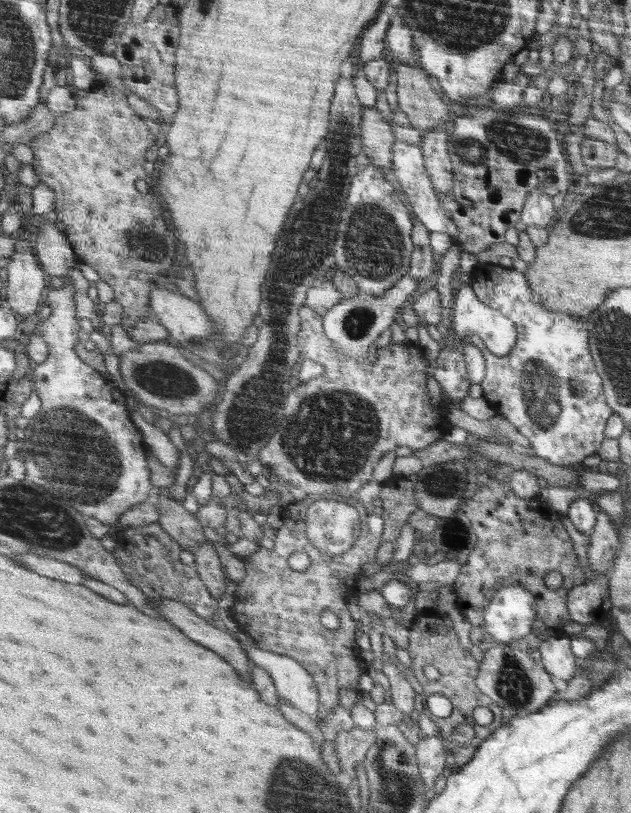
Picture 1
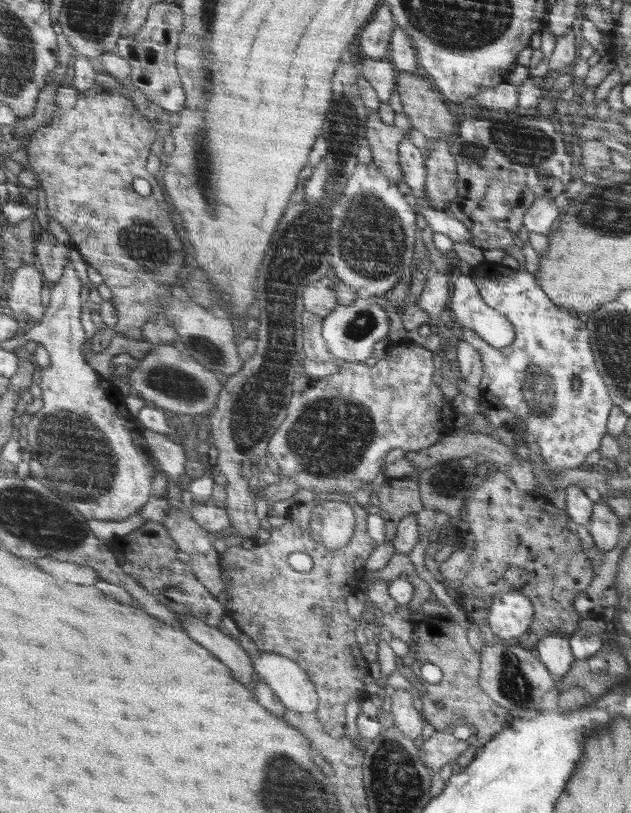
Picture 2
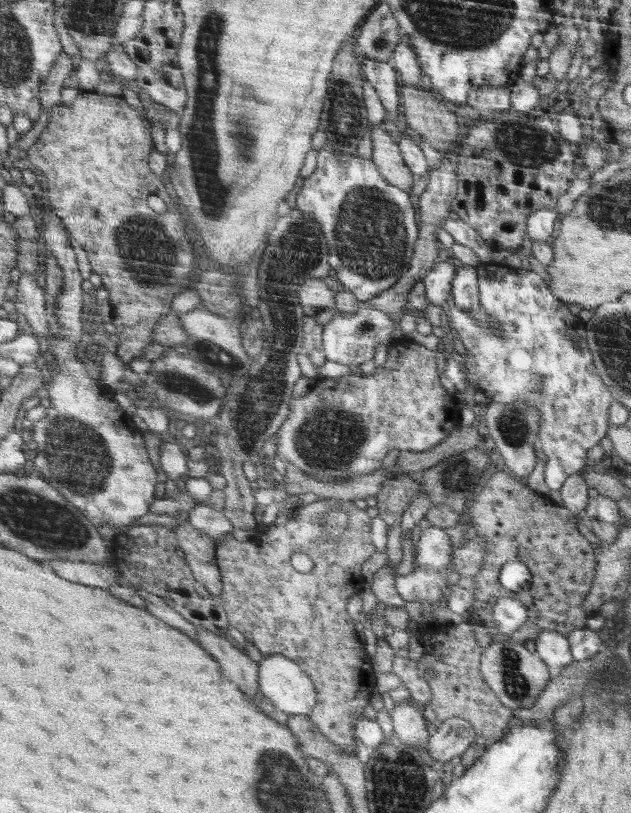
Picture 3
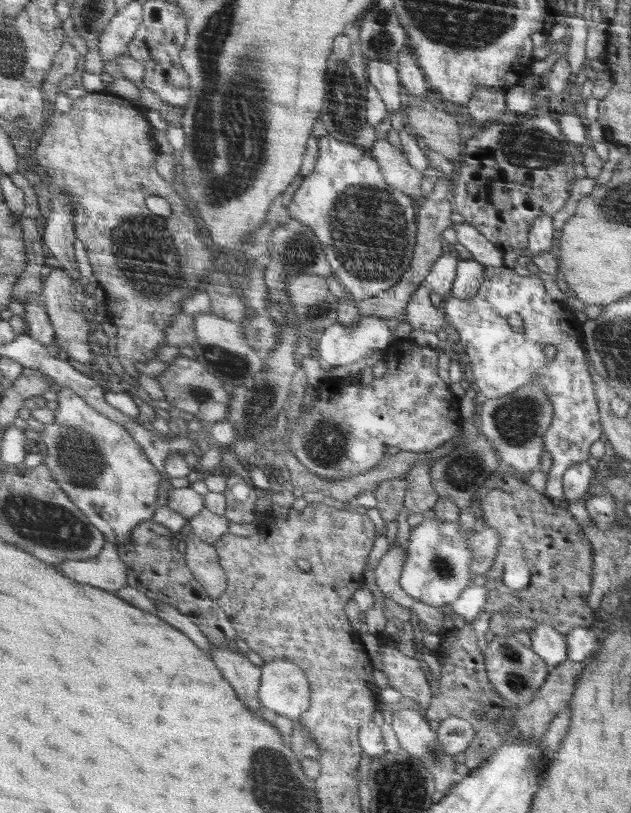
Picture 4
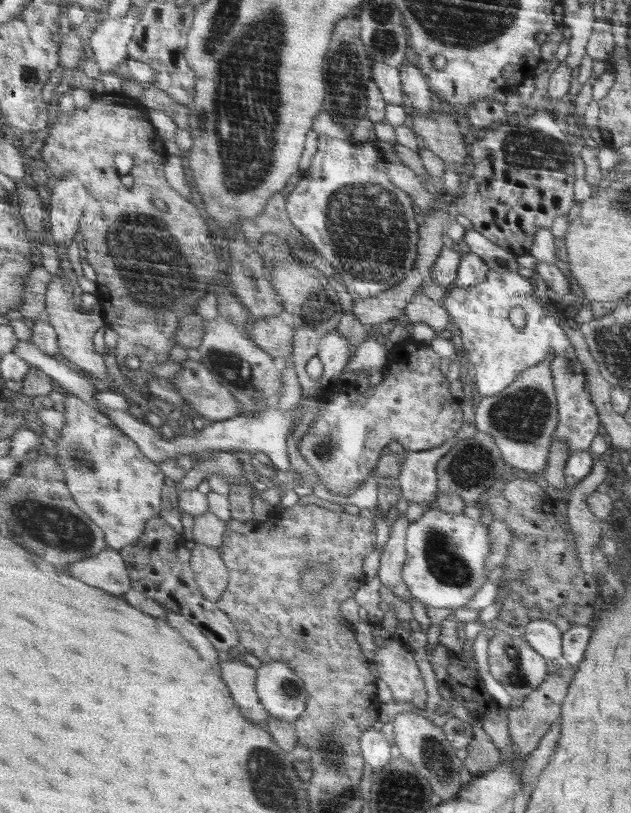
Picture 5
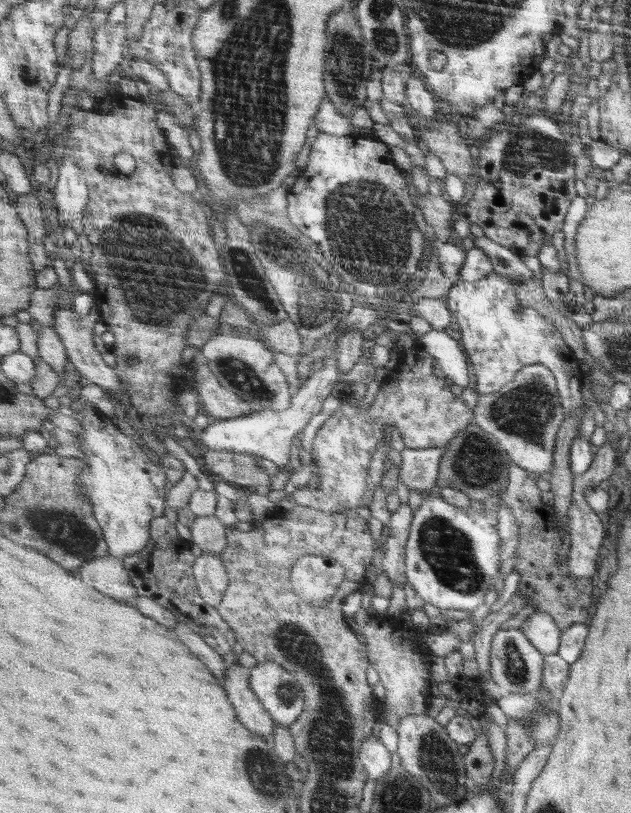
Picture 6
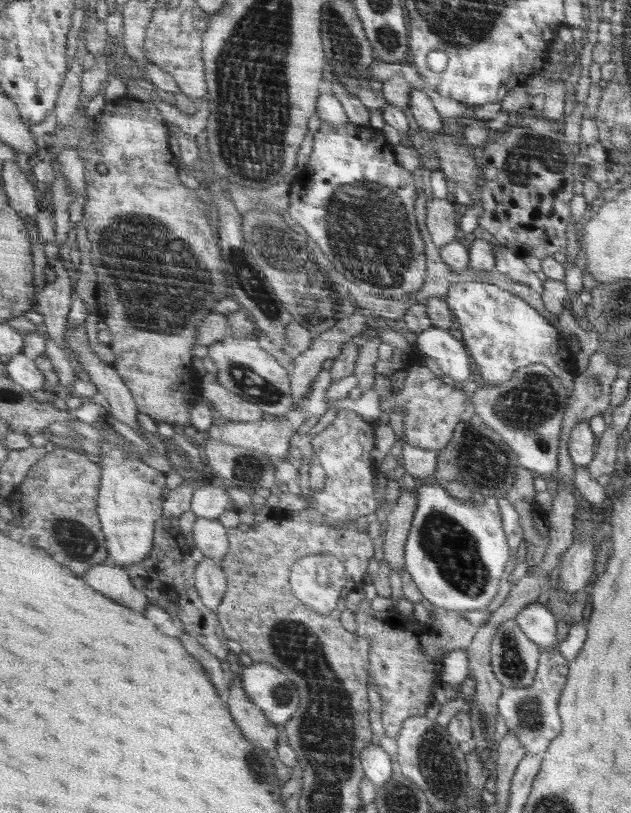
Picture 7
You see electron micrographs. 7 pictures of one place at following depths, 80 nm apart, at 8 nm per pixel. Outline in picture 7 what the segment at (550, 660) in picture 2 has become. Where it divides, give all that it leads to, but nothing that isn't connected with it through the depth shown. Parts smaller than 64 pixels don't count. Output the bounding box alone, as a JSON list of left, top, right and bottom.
[515,599,559,649]

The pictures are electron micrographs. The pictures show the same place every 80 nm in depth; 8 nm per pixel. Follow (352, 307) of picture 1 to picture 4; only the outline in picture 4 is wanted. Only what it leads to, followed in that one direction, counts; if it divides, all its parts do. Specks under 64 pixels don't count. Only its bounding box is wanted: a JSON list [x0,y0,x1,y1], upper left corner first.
[319,315,394,371]

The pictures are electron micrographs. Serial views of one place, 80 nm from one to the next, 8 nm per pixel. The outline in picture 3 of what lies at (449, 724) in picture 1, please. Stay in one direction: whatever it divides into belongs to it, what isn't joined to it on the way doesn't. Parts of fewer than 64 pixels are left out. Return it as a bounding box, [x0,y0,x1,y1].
[417,621,515,768]

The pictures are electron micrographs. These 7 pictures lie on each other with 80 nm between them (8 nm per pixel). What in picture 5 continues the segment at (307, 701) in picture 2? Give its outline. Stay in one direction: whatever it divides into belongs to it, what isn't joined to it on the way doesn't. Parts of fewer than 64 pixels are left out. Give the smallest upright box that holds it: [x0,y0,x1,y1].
[256,661,309,722]

